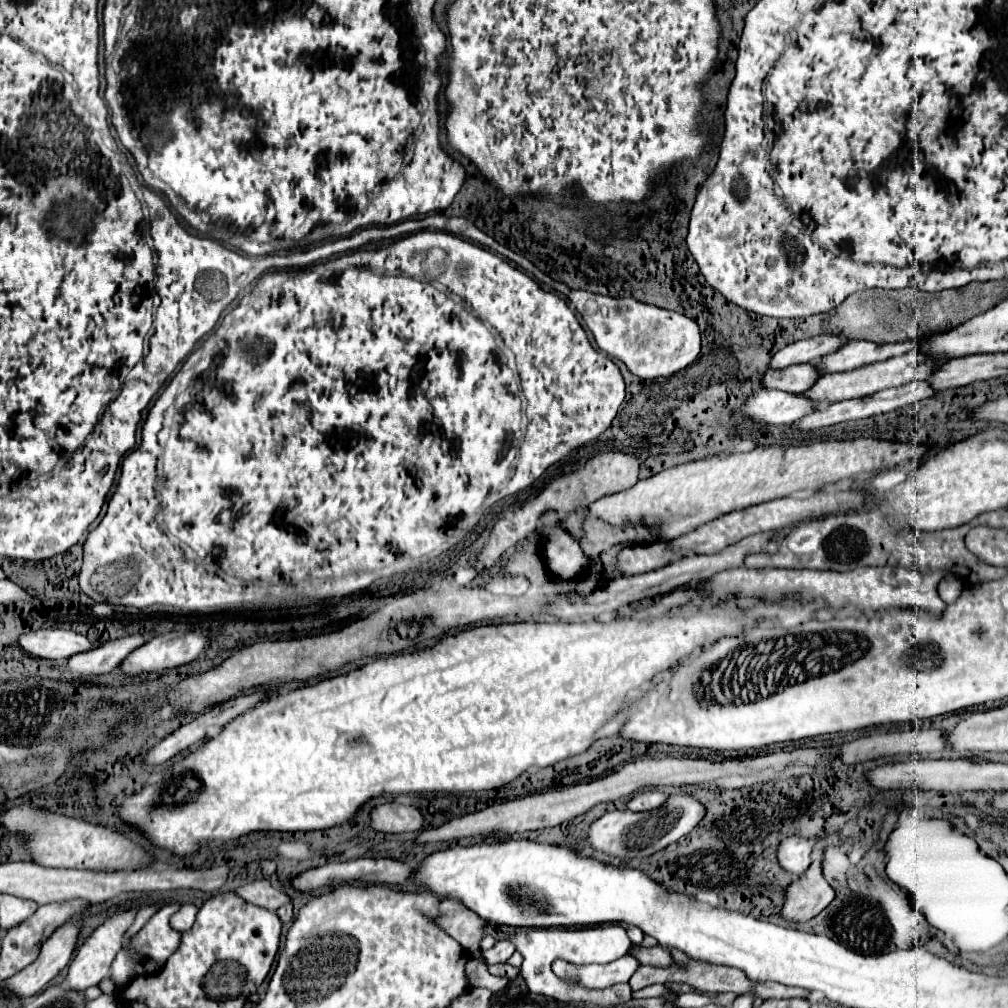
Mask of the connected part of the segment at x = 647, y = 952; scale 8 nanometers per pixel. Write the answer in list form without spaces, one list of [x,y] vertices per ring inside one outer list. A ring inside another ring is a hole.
[[[637,944],[631,946],[629,950],[631,956],[635,956],[641,964],[649,964],[649,966],[659,966],[659,968],[667,968],[673,958],[669,952],[665,952],[661,946],[651,946],[651,948],[641,948]]]

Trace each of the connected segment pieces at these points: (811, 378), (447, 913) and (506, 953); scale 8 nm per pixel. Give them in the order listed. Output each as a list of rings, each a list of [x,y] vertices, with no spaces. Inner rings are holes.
[[[813,362],[807,364],[795,364],[787,366],[781,370],[769,368],[765,374],[765,388],[775,388],[775,390],[785,390],[793,394],[803,394],[807,392],[815,382],[819,380],[819,370]]]
[[[445,898],[441,902],[439,924],[451,934],[467,952],[479,952],[479,944],[485,936],[487,922],[479,918],[473,910],[463,906],[457,898]]]
[[[499,940],[491,950],[485,950],[481,952],[485,964],[499,964],[499,962],[507,962],[507,958],[515,952],[515,946],[513,942],[509,940]]]

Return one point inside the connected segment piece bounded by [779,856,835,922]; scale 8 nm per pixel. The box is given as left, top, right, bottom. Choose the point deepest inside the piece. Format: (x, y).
(809, 894)

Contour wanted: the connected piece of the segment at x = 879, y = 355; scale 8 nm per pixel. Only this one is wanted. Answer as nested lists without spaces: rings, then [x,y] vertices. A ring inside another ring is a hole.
[[[925,338],[917,340],[905,340],[905,342],[895,342],[895,344],[875,344],[869,340],[851,340],[847,346],[839,348],[831,356],[825,356],[823,360],[817,362],[821,374],[833,374],[833,372],[847,372],[855,370],[859,366],[867,366],[873,362],[881,362],[893,356],[907,354],[909,350],[915,350],[919,342]]]

